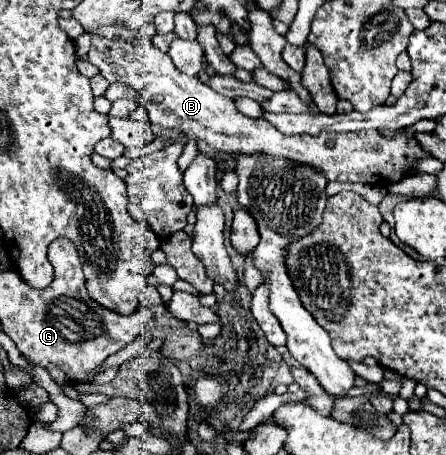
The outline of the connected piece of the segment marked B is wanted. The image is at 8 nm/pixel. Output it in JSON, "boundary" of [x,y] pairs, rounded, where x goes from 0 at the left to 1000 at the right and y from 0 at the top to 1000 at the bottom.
{"boundary":[[[278,53],[229,57],[215,66],[215,75],[197,75],[206,79],[211,101],[211,110],[197,114],[197,136],[220,145],[224,163],[247,185],[278,185],[300,202],[305,224],[332,242],[345,286],[404,286],[422,303],[457,308],[475,325],[489,325],[507,338],[601,338],[614,347],[641,347],[664,360],[700,365],[740,400],[812,400],[830,409],[883,404],[906,387],[919,387],[937,352],[964,343],[964,334],[946,325],[928,295],[910,295],[910,281],[883,290],[874,303],[848,286],[641,299],[637,290],[623,290],[623,281],[614,281],[605,268],[570,264],[534,246],[520,215],[480,202],[448,171],[426,171],[399,158],[377,114],[345,105],[336,79],[278,62]]]}

